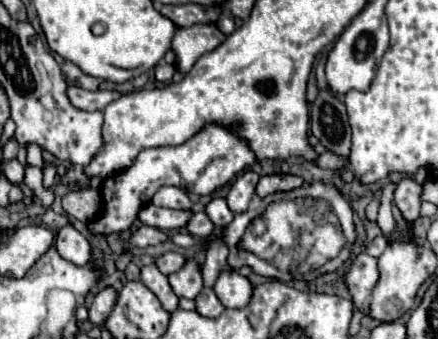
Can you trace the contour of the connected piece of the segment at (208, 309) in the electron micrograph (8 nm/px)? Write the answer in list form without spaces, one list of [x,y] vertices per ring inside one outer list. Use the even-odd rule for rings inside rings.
[[[211,287],[201,289],[201,293],[195,297],[195,305],[197,305],[197,313],[201,313],[203,317],[213,317],[213,319],[219,317],[225,309]]]

